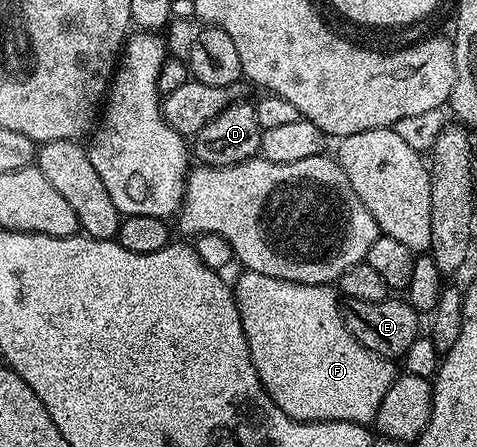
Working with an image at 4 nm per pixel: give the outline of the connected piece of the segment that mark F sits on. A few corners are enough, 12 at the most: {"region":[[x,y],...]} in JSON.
{"region":[[234,280],[254,370],[291,420],[371,425],[398,369],[337,289]]}

